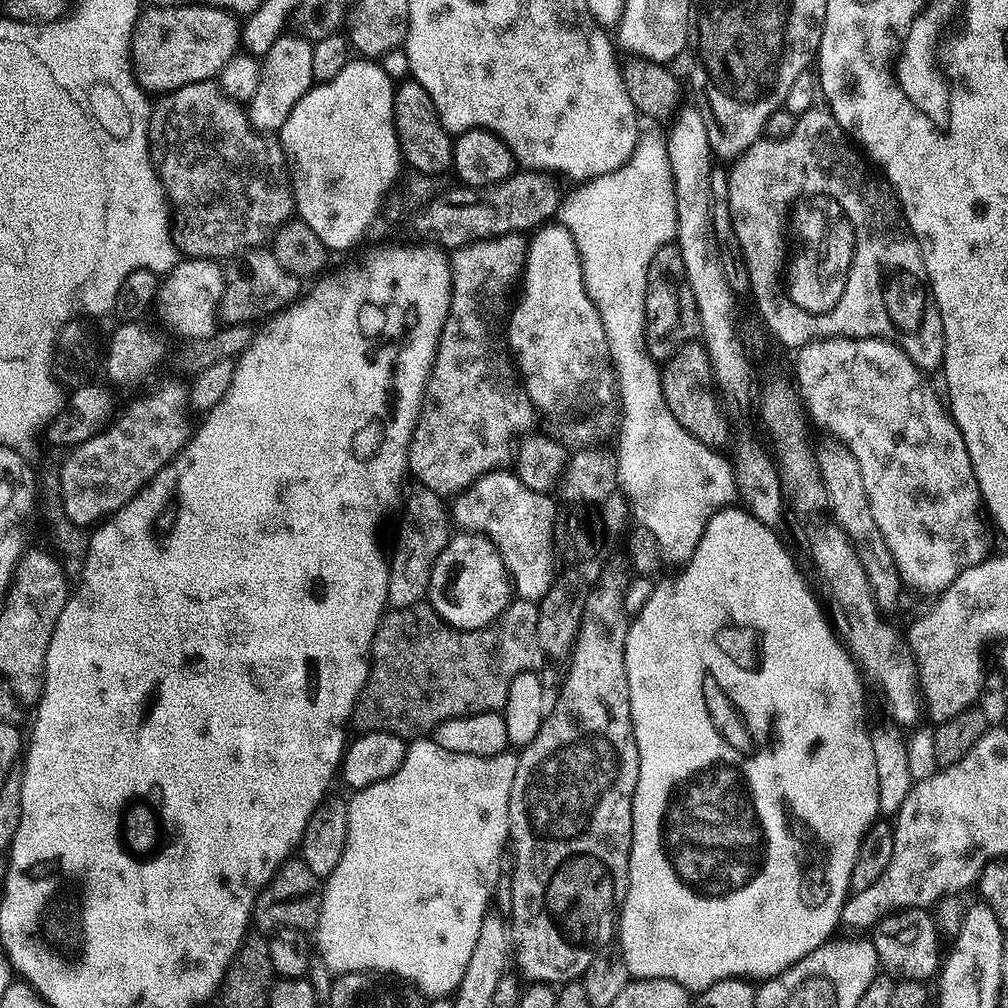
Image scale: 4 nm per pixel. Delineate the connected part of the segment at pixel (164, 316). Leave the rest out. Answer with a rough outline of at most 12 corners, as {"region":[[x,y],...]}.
{"region":[[177,259],[155,315],[179,338],[217,332],[224,269]]}

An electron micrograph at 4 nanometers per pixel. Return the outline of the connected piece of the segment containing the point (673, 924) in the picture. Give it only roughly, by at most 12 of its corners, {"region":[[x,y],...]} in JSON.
{"region":[[740,506],[631,617],[618,944],[689,993],[833,935],[861,669]]}

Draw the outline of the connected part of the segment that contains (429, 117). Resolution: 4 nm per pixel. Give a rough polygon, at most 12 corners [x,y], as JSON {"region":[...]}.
{"region":[[417,80],[395,85],[403,163],[429,177],[452,168],[453,137]]}

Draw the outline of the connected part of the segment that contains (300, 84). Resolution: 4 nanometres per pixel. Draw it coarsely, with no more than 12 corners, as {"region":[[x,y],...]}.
{"region":[[281,34],[246,111],[279,133],[313,86],[313,41]]}

